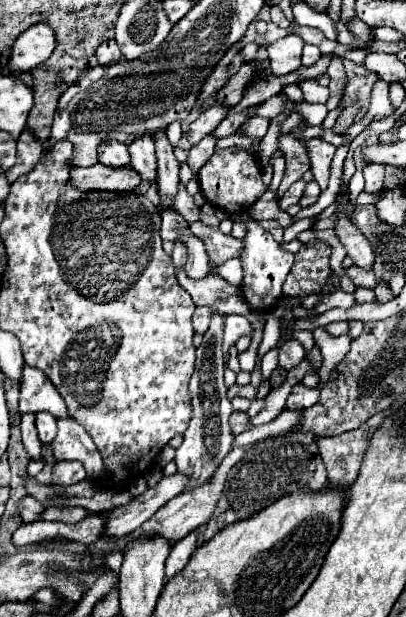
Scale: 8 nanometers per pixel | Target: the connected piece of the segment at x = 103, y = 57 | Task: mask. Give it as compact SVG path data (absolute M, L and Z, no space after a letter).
M109 39L107 43L101 43L99 49L95 51L95 57L99 61L99 65L111 65L119 59L121 51L119 51L119 45L115 43L115 39Z

